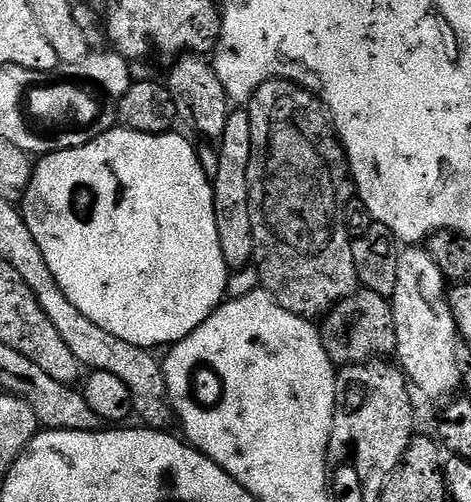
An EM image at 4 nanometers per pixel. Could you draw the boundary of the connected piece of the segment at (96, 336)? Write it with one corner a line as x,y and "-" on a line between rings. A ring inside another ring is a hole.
54,282
34,284
33,291
39,300
43,312
51,319
63,346
69,353
73,353
75,360
87,369
113,373
131,398
131,407
139,414
138,422
152,429
170,428
173,423
173,412
165,398
164,388
161,386
160,376
151,366
156,366
157,359
154,359
152,352
145,347
129,345
129,341
121,341
121,337
113,337
113,333
105,333
93,321
89,321
79,310
67,301
63,292
55,286

